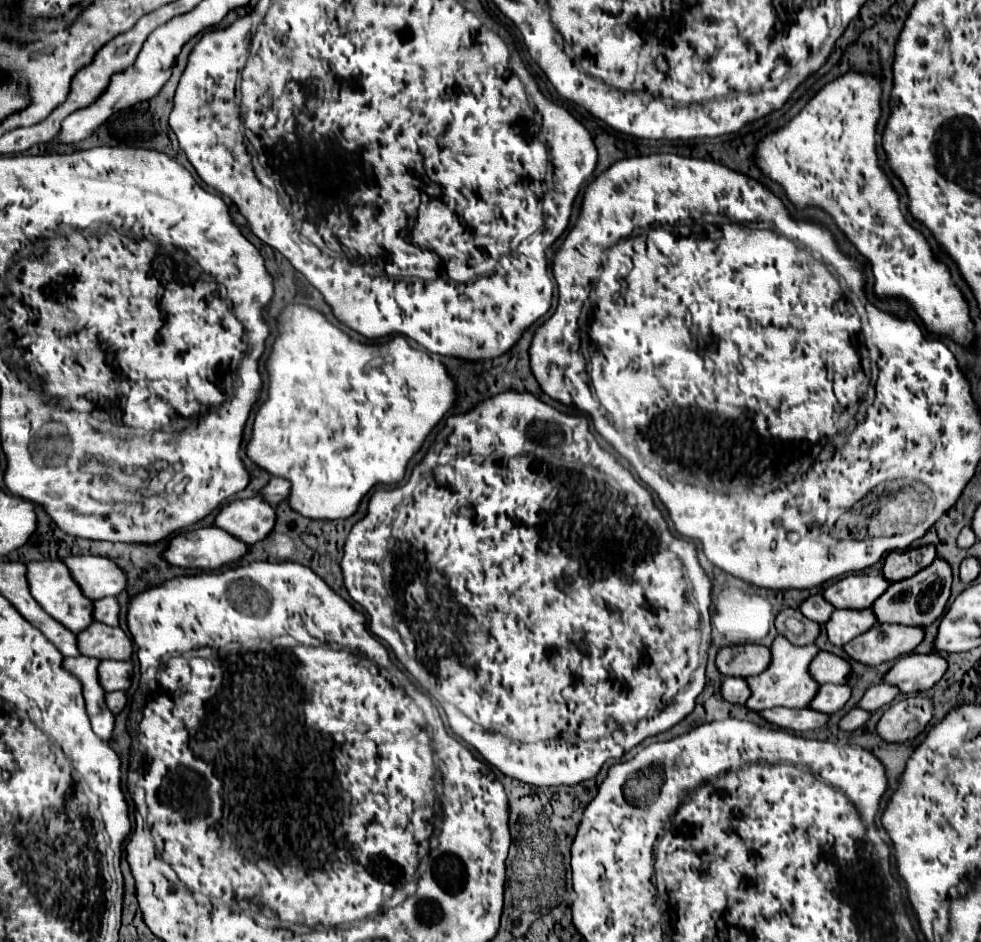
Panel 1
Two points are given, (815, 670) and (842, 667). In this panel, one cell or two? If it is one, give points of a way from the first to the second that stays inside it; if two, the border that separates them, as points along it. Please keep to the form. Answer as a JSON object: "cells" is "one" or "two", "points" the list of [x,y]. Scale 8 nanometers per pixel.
{"cells":"one","points":[[828,673]]}

